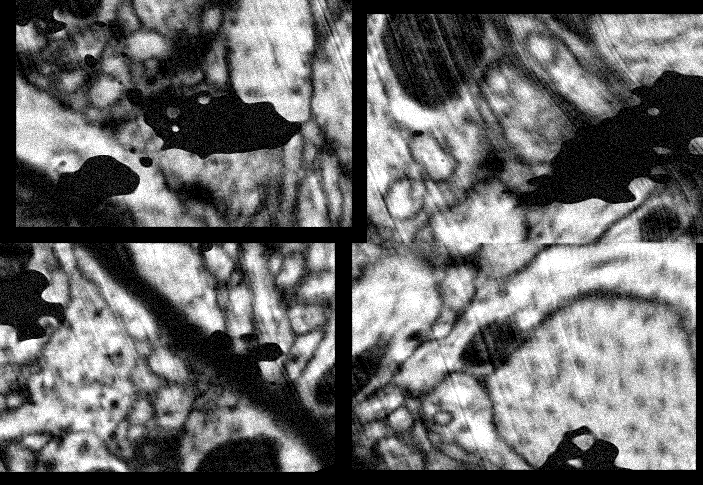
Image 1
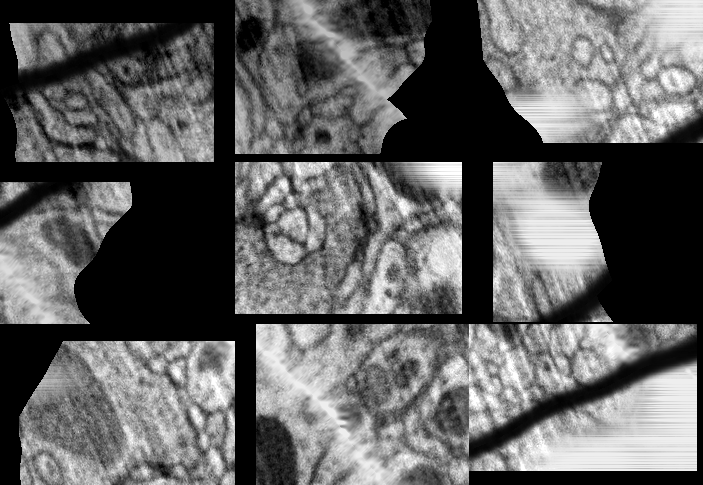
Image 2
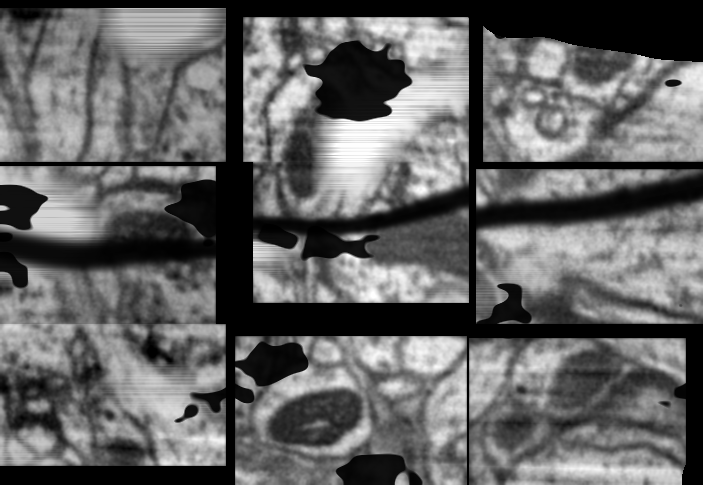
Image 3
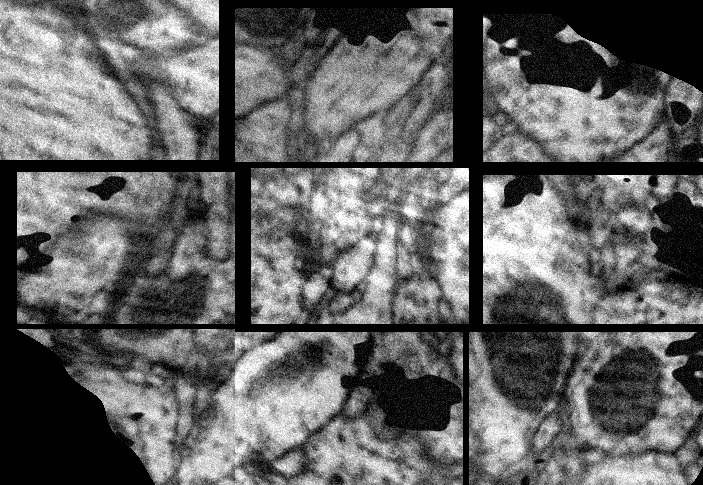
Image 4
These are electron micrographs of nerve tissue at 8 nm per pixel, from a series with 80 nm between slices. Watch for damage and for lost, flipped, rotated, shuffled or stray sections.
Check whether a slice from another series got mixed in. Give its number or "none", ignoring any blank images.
2

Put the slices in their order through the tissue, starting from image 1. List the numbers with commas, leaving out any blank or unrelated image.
1, 4, 3

